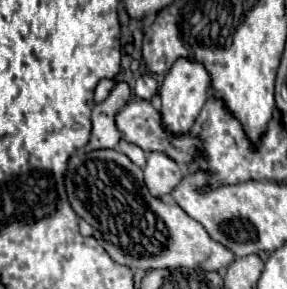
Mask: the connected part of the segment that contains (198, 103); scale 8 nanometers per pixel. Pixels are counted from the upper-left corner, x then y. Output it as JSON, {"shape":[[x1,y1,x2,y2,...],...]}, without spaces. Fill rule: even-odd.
{"shape":[[176,59,172,69,166,73,160,85,160,99,162,99,162,121,174,129,174,133,188,133,194,125,200,109,208,99,210,89,210,73,204,69,202,63,190,59]]}

